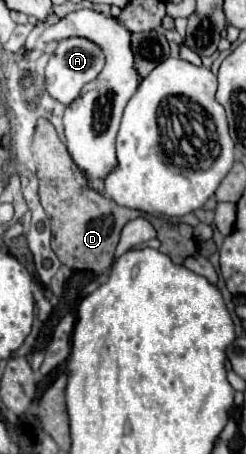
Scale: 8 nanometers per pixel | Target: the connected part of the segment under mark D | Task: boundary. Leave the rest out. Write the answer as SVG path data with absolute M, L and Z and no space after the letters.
M40 118L38 126L36 126L36 134L34 134L34 160L38 162L38 178L40 178L40 202L44 212L50 216L52 220L52 248L56 252L56 256L60 258L62 264L74 268L74 270L92 270L96 274L102 274L106 268L110 268L110 264L114 262L114 250L116 244L120 240L120 230L122 226L136 218L136 216L146 216L144 212L136 212L124 206L118 206L114 200L102 196L100 192L96 192L90 184L88 178L80 172L80 168L74 164L74 160L70 158L66 144L58 138L54 126L46 120Z

